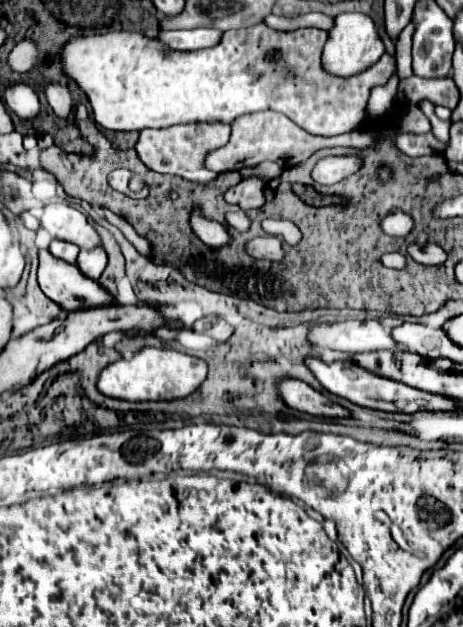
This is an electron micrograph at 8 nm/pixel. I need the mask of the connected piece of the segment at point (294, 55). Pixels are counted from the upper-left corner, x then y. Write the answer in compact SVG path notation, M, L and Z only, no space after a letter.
M255 24L249 28L239 28L239 30L227 30L221 38L221 42L209 50L197 50L197 52L179 52L179 50L171 50L169 46L163 46L163 42L159 42L157 38L147 38L139 32L130 31L111 31L107 34L92 34L88 36L79 36L79 38L71 38L63 50L61 50L61 64L63 64L63 74L71 80L77 82L77 86L87 94L89 104L93 108L95 114L95 122L101 124L107 130L145 130L145 128L167 128L173 124L187 124L187 122L225 122L231 124L237 116L241 114L249 114L249 112L259 112L259 110L275 110L275 112L283 112L287 118L291 118L297 126L301 126L303 130L311 132L311 134L319 134L319 136L337 136L343 132L351 132L357 130L359 126L363 126L367 122L365 118L365 104L369 98L369 92L373 86L385 86L387 80L397 72L395 66L395 56L391 54L383 54L383 58L379 58L377 64L373 64L369 70L365 70L363 74L357 74L353 78L337 78L331 76L323 70L321 66L321 50L323 44L327 42L327 32L319 30L319 28L301 28L301 30L293 30L293 32L277 32L271 30L267 24Z

